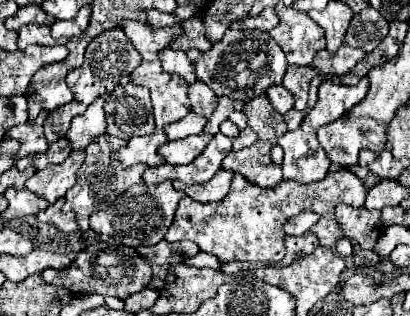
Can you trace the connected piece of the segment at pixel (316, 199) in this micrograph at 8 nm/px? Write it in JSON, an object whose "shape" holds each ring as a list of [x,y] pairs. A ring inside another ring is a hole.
{"shape":[[[338,169],[328,173],[326,179],[318,183],[294,183],[294,181],[280,181],[272,189],[262,189],[252,185],[242,175],[234,175],[230,193],[218,203],[198,203],[190,197],[182,197],[176,209],[174,221],[166,233],[166,241],[194,241],[200,251],[216,255],[220,261],[250,261],[250,263],[278,263],[284,253],[284,223],[302,211],[318,213],[322,219],[312,225],[312,233],[318,237],[320,245],[332,247],[340,237],[342,231],[334,217],[334,207],[338,203],[346,203],[352,207],[362,207],[366,199],[364,183],[348,169]]]}

